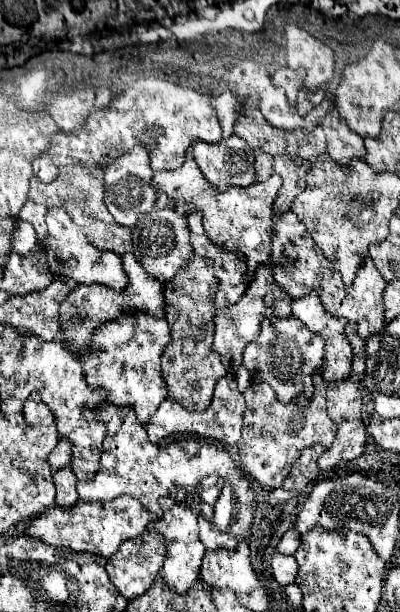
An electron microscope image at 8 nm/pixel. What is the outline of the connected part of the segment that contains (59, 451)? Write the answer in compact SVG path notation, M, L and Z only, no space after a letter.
M61 439L59 445L57 445L57 449L55 449L55 453L49 455L49 465L51 465L53 471L63 469L63 467L69 467L69 459L71 459L69 457L69 451L71 451L71 445L67 445L65 439Z

